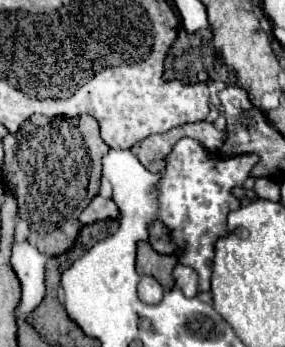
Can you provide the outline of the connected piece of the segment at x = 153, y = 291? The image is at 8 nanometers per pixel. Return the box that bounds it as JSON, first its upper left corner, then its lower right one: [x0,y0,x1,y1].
[139,276,163,304]

